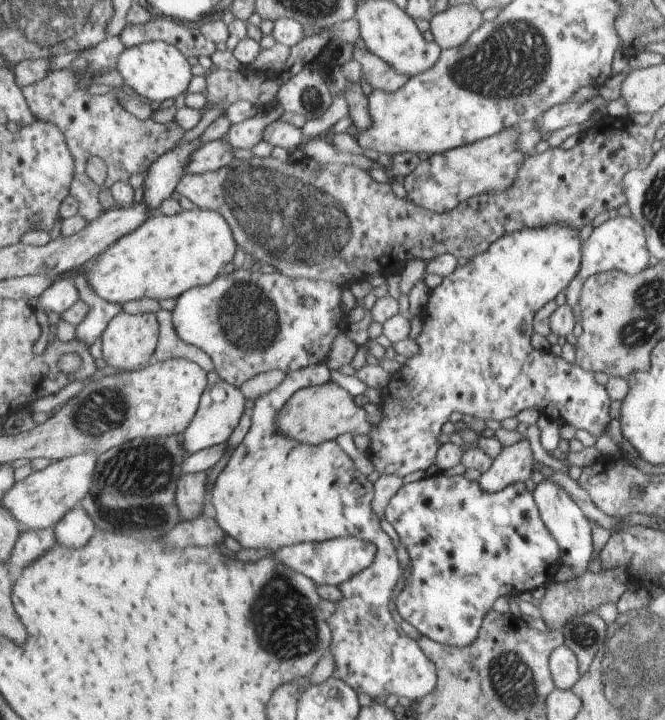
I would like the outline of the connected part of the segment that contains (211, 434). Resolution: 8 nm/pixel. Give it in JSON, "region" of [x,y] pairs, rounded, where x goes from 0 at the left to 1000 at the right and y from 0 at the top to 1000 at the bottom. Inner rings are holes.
{"region":[[[332,525],[329,529],[319,532],[314,542],[308,544],[307,554],[304,554],[301,572],[295,576],[286,594],[278,600],[277,617],[284,632],[343,614],[349,608],[352,597],[361,592],[361,583],[370,575],[373,554],[364,538],[347,531]]]}

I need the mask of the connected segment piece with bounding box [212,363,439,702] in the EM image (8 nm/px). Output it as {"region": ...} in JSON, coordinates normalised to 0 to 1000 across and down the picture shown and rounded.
{"region":[[[487,504],[436,518],[424,536],[385,557],[379,593],[322,672],[319,696],[334,733],[367,761],[406,761],[417,765],[451,754],[487,754],[516,744],[531,744],[538,747],[540,753],[553,754],[558,763],[564,764],[561,782],[513,811],[510,817],[517,831],[505,838],[504,853],[495,854],[502,882],[498,907],[507,919],[501,939],[519,946],[537,964],[553,964],[561,972],[568,967],[582,969],[589,964],[615,969],[621,975],[630,974],[639,971],[657,953],[660,936],[657,924],[633,900],[632,890],[614,886],[589,858],[586,825],[589,819],[595,819],[592,814],[602,806],[605,786],[595,775],[595,764],[586,744],[574,736],[568,725],[570,717],[561,710],[561,672],[547,657],[535,653],[529,636],[514,625],[508,614],[495,613],[478,619],[462,618],[429,604],[420,593],[421,574],[433,564],[441,550],[450,542],[496,532],[496,514],[498,508]]]}

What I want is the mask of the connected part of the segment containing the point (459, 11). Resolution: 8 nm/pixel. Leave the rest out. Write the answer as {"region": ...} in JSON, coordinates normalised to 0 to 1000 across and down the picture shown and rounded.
{"region":[[[713,7],[675,8],[647,28],[648,44],[656,61],[666,68],[686,67],[704,58],[707,49],[725,36],[723,13]]]}

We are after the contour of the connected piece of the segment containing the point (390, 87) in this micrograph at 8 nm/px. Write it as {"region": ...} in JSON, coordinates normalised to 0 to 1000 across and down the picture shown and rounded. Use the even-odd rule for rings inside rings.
{"region":[[[535,63],[531,69],[531,82],[544,89],[543,100],[547,101],[559,122],[580,129],[592,128],[614,114],[615,106],[612,103],[600,101],[570,78],[559,75],[556,71],[547,72]]]}

